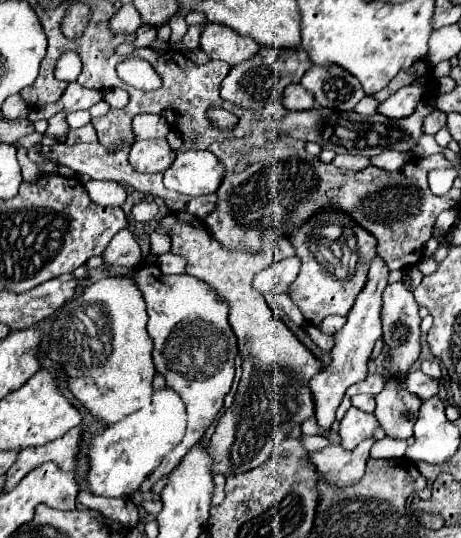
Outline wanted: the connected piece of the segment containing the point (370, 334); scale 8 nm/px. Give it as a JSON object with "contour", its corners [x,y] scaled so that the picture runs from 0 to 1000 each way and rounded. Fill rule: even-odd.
{"contour":[[[818,476],[800,498],[800,520],[796,532],[787,535],[787,543],[774,550],[757,587],[753,587],[753,602],[731,617],[731,632],[727,632],[727,647],[718,654],[722,673],[701,684],[692,695],[679,699],[679,706],[670,706],[670,721],[679,729],[679,751],[683,751],[683,777],[688,788],[696,796],[696,810],[705,810],[718,799],[718,788],[727,784],[727,762],[740,751],[748,725],[783,706],[792,706],[796,699],[796,673],[809,651],[809,639],[818,628],[826,628],[826,546],[839,532],[839,513],[844,502],[835,494],[835,487]]]}

